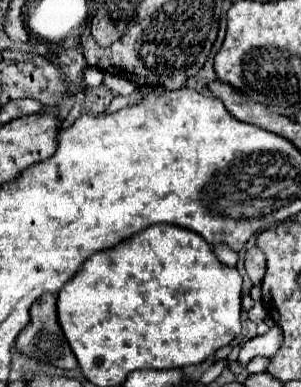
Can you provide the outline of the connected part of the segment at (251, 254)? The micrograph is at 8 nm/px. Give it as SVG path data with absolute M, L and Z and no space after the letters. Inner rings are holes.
M252 247L246 251L244 255L244 267L252 279L254 285L260 285L262 281L262 275L266 271L266 257L262 251L258 251L258 247Z

